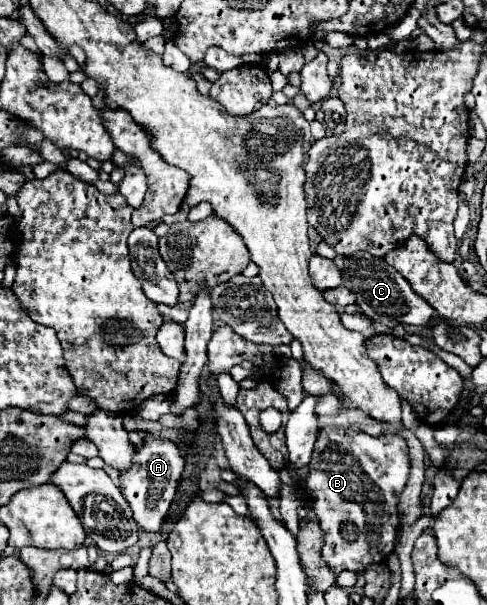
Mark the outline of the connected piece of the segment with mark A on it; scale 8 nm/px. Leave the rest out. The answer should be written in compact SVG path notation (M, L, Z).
M147 437L145 445L135 451L133 467L125 471L125 475L119 475L121 491L125 499L129 501L133 519L137 521L141 529L153 531L153 533L161 529L161 523L175 499L175 491L177 491L177 485L183 473L183 465L185 465L185 459L177 451L177 445L173 445L173 441L159 439L159 437Z

